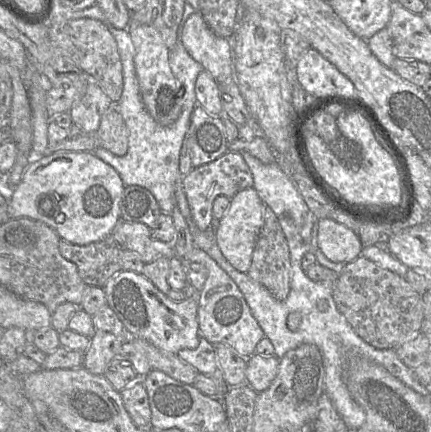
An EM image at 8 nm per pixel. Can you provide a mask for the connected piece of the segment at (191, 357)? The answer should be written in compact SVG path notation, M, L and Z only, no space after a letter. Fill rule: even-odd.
M200 338L197 348L182 349L177 353L177 356L190 364L198 373L213 379L218 389L218 398L222 399L230 389L219 367L214 345L205 338Z

